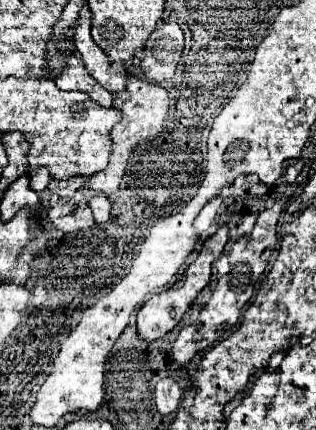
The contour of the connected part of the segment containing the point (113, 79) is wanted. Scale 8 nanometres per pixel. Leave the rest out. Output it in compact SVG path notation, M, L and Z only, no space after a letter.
M78 18L74 26L74 46L80 52L88 74L98 80L108 92L120 94L126 88L126 68L122 62L112 64L106 54L94 44L90 36L90 20L92 18Z

